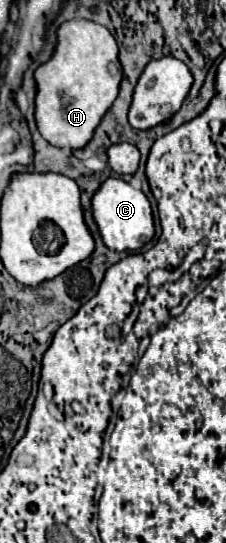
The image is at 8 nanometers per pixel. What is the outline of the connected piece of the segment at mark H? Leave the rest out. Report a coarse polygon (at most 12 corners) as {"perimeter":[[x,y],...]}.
{"perimeter":[[68,20],[36,70],[36,126],[82,150],[124,76],[108,28]]}

